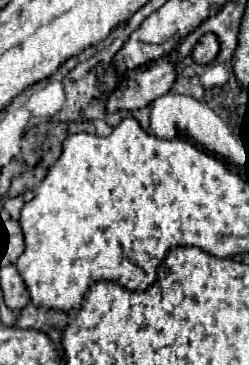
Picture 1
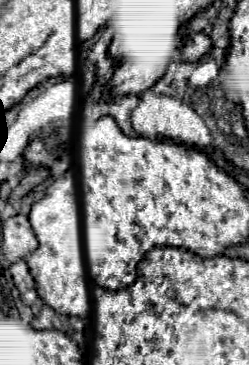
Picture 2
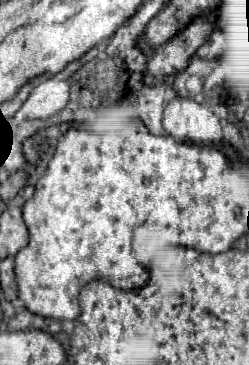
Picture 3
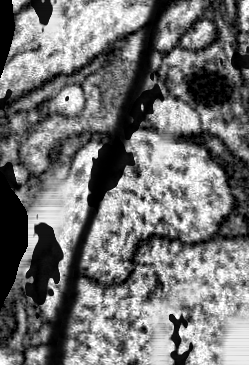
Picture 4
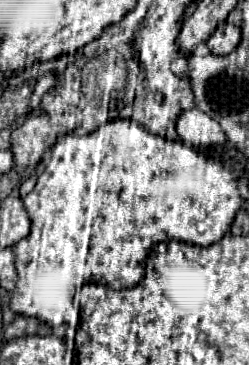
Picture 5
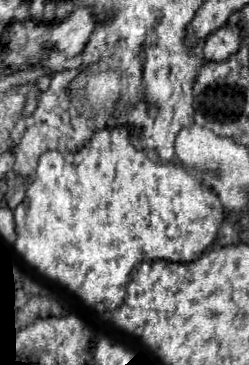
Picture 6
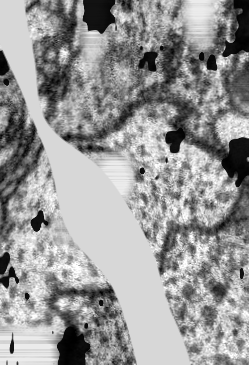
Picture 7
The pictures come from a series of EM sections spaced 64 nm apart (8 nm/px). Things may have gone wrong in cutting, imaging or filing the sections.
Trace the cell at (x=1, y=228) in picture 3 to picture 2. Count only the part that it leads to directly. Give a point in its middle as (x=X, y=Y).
(x=18, y=236)

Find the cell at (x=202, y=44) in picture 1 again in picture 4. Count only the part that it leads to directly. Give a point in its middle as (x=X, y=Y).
(x=203, y=34)

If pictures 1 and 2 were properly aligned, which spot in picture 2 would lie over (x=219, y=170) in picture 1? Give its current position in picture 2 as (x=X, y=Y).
(x=203, y=170)

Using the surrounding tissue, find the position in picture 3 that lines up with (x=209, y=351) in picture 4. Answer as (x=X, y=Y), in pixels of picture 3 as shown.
(x=221, y=356)

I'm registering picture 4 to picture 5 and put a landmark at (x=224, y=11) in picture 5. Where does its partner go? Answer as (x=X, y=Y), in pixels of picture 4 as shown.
(x=204, y=3)

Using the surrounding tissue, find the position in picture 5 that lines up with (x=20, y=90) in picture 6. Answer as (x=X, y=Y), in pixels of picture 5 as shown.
(x=33, y=72)

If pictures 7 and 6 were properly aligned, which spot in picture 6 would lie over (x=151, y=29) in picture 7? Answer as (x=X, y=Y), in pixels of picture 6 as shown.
(x=135, y=37)

